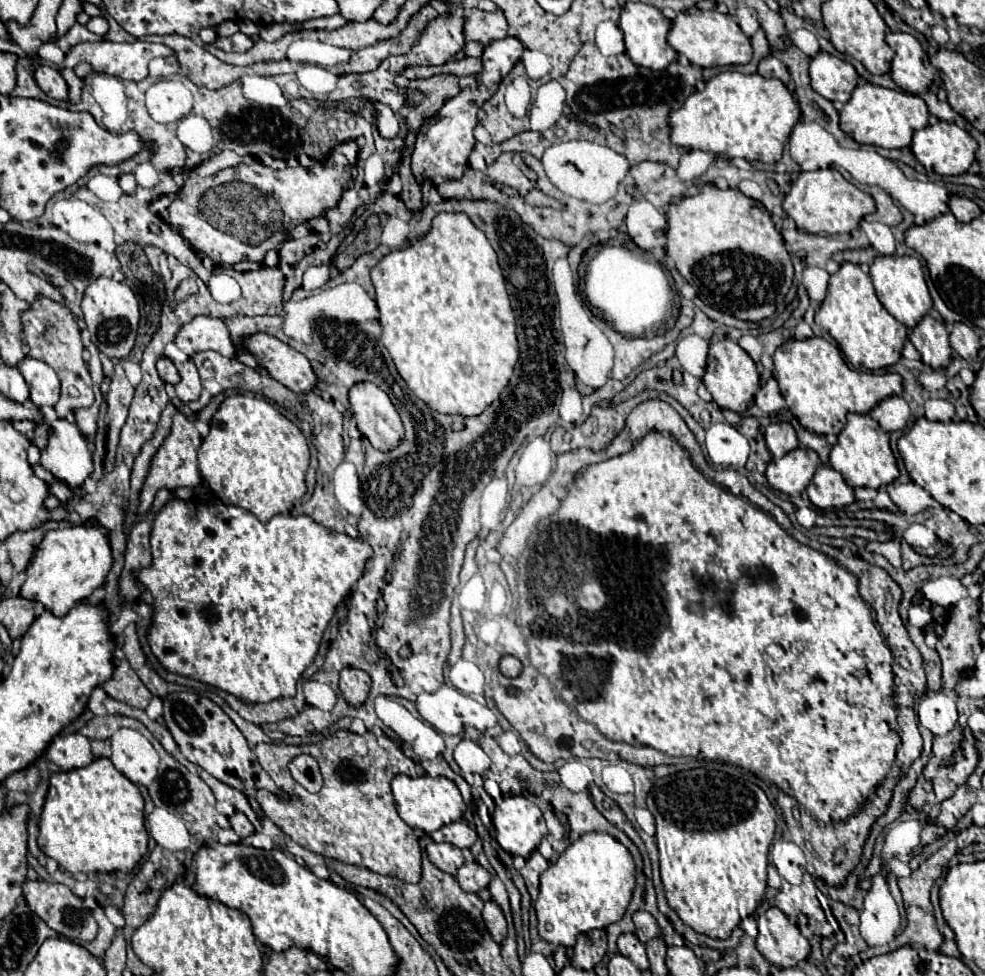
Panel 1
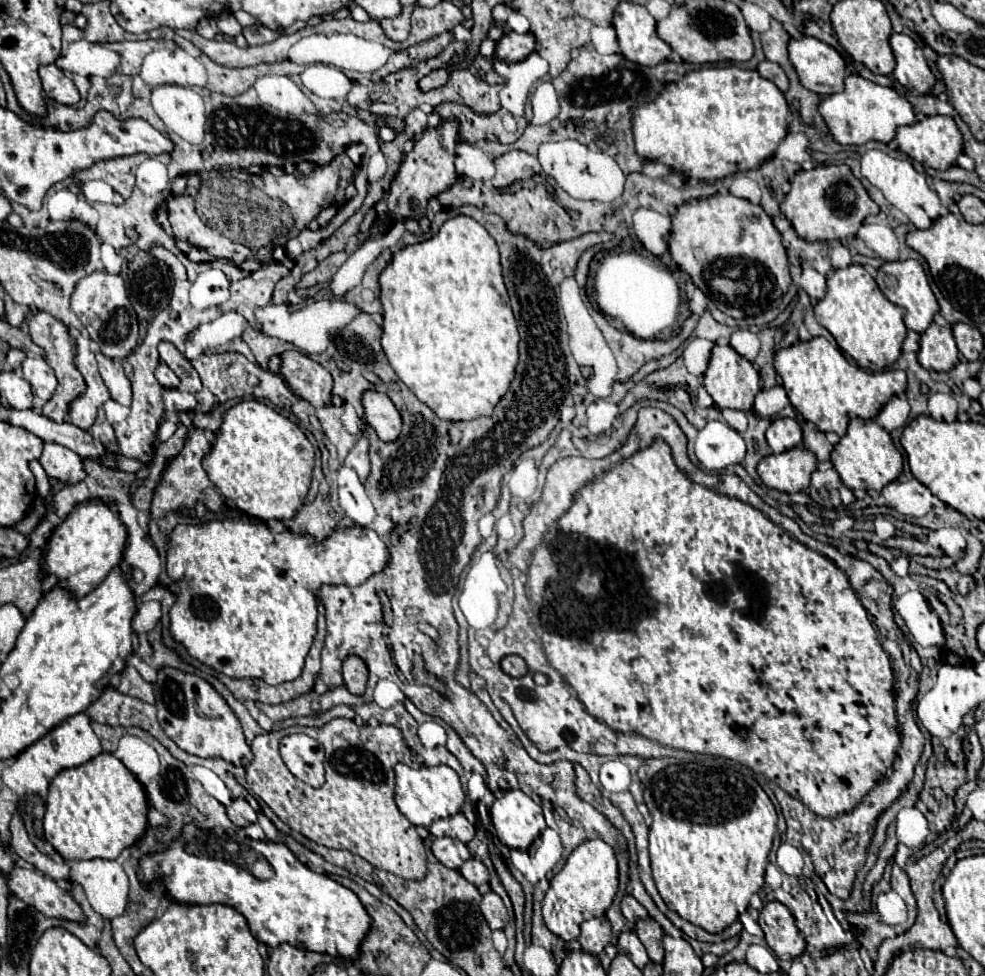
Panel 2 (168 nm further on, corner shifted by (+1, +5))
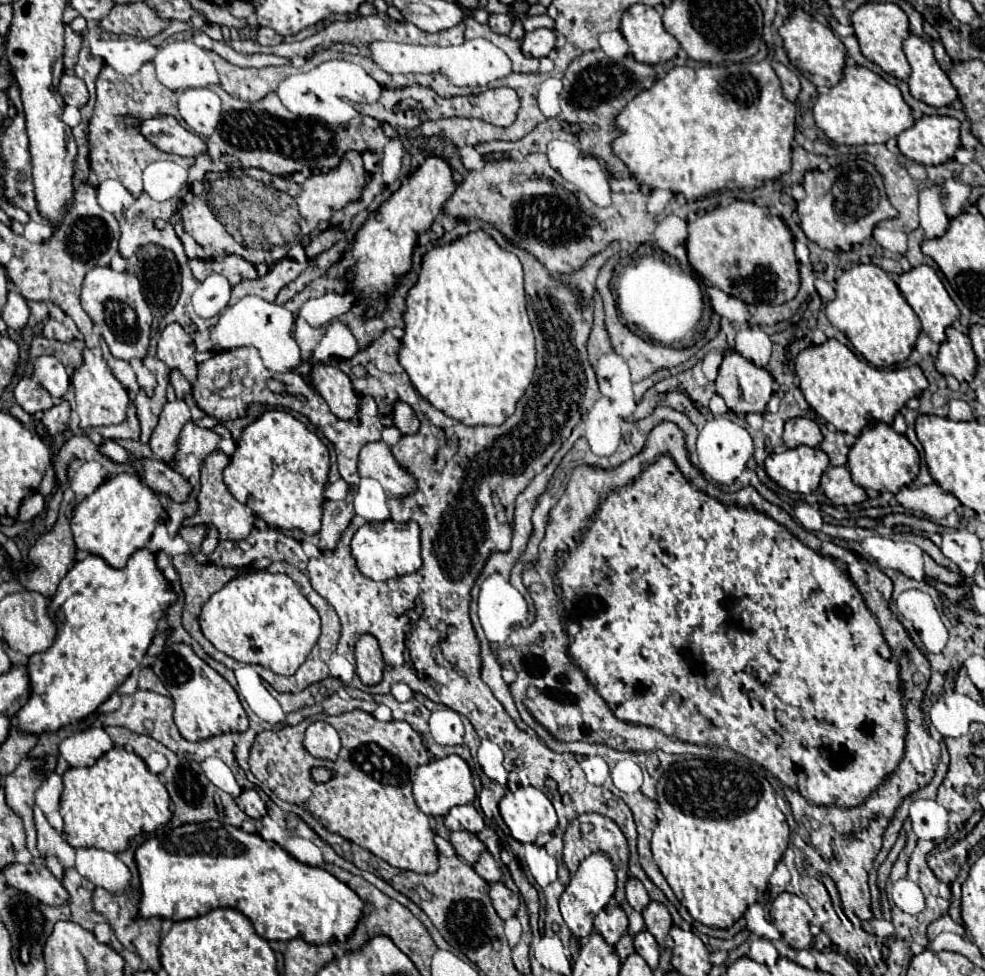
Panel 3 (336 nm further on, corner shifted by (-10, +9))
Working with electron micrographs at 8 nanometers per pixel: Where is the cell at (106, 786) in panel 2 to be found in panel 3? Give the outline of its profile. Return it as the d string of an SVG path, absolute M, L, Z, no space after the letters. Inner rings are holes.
M113 747L91 767L71 767L63 773L63 793L61 793L59 813L65 821L63 833L71 847L75 849L97 847L111 853L125 851L135 835L151 833L171 819L169 793L165 785L159 781L159 775L153 775L139 755L123 747Z

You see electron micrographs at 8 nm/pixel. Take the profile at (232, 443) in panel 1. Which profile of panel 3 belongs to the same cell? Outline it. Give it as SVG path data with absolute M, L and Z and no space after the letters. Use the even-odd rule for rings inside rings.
M271 409L249 423L237 441L237 449L223 471L229 493L277 529L303 529L315 535L321 527L323 489L329 473L329 451L289 411Z

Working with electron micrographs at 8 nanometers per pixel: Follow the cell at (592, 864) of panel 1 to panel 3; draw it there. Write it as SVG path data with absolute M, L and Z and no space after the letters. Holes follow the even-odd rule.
M597 851L591 853L589 857L585 857L577 869L577 873L571 877L569 885L565 887L559 907L561 907L561 915L567 923L567 927L571 929L571 933L575 937L589 937L593 931L593 919L595 915L609 903L609 899L613 897L617 889L617 875L615 875L615 867L611 863L611 857L605 851Z

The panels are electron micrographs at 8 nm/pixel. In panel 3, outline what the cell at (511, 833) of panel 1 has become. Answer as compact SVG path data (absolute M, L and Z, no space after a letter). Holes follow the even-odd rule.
M519 787L499 801L499 811L511 837L521 843L535 843L539 835L557 827L557 815L551 801L535 787Z

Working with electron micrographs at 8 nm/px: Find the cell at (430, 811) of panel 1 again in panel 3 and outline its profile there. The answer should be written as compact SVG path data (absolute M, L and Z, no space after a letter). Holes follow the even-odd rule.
M447 755L443 759L433 759L417 767L413 779L413 797L417 807L429 817L443 817L449 813L451 807L471 803L475 799L475 787L469 765L459 755Z

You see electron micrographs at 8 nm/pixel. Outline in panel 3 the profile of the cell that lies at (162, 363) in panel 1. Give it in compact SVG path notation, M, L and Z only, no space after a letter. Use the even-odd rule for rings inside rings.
M173 369L169 381L171 381L171 385L173 385L173 389L175 389L175 395L177 395L179 399L187 399L187 397L191 395L191 383L183 377L181 371Z

